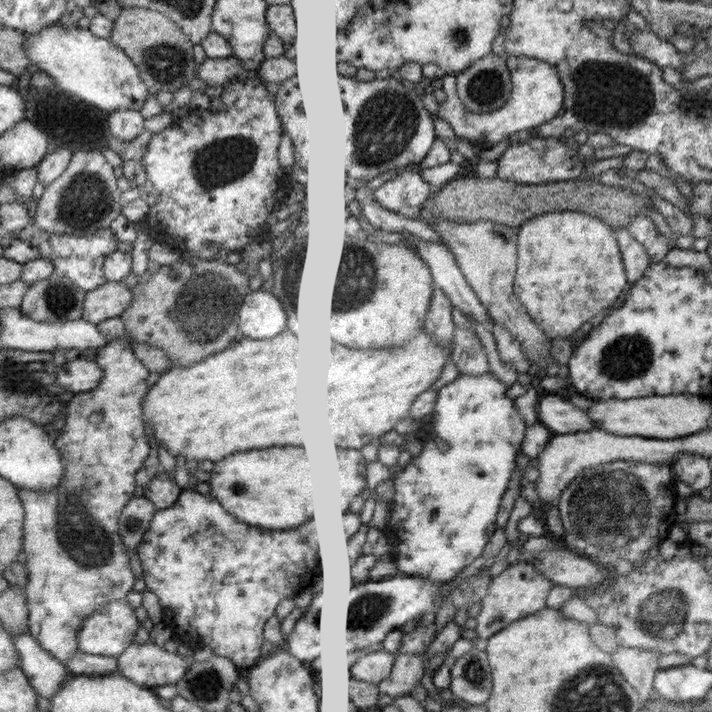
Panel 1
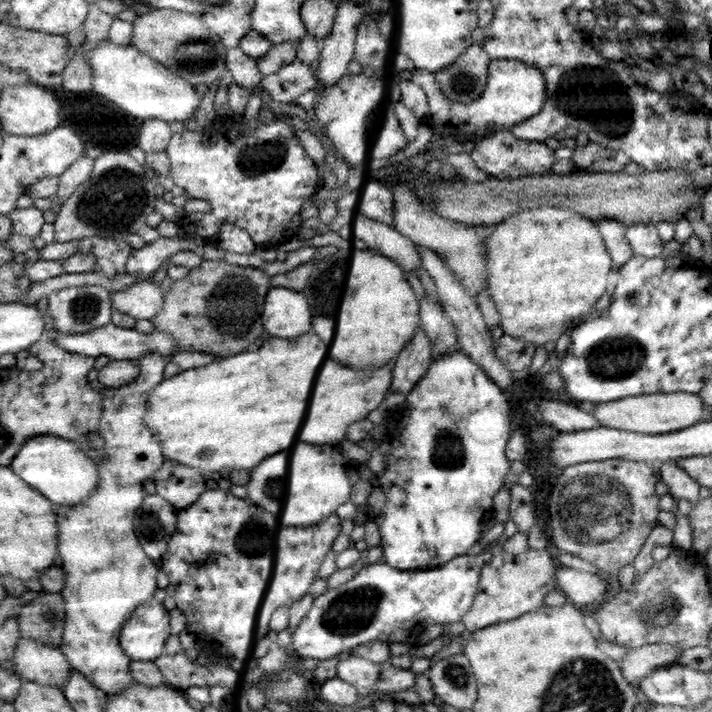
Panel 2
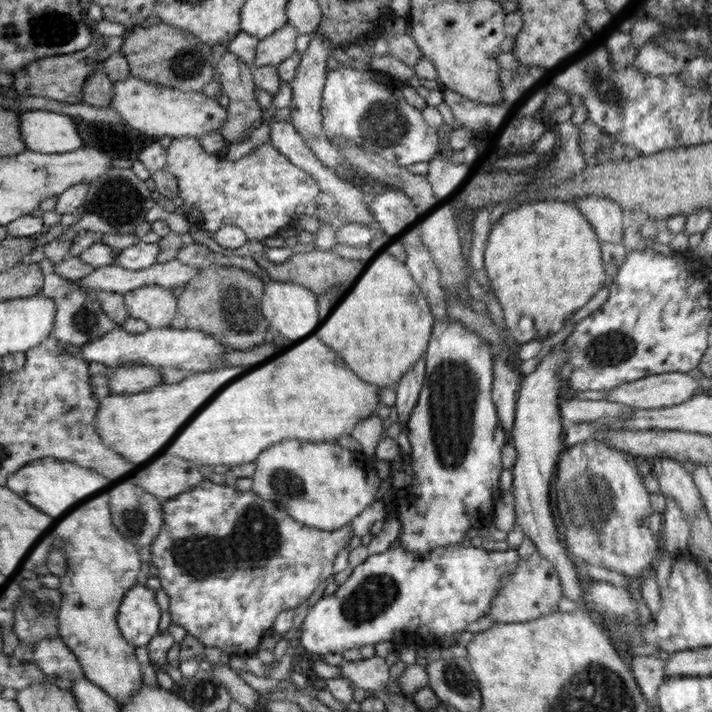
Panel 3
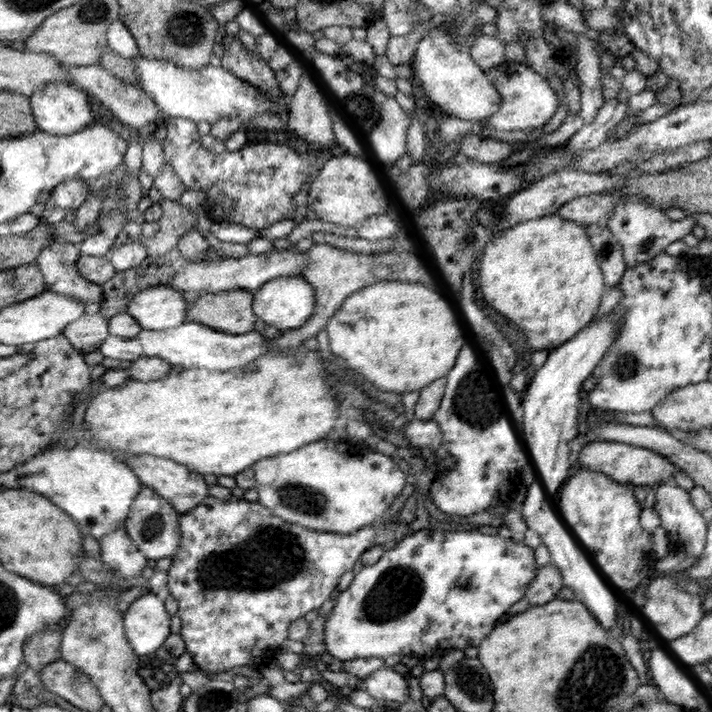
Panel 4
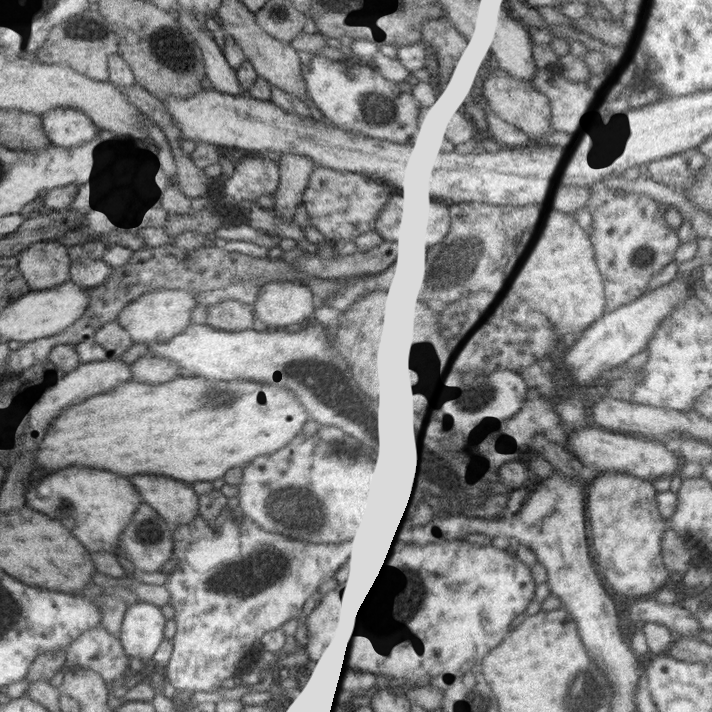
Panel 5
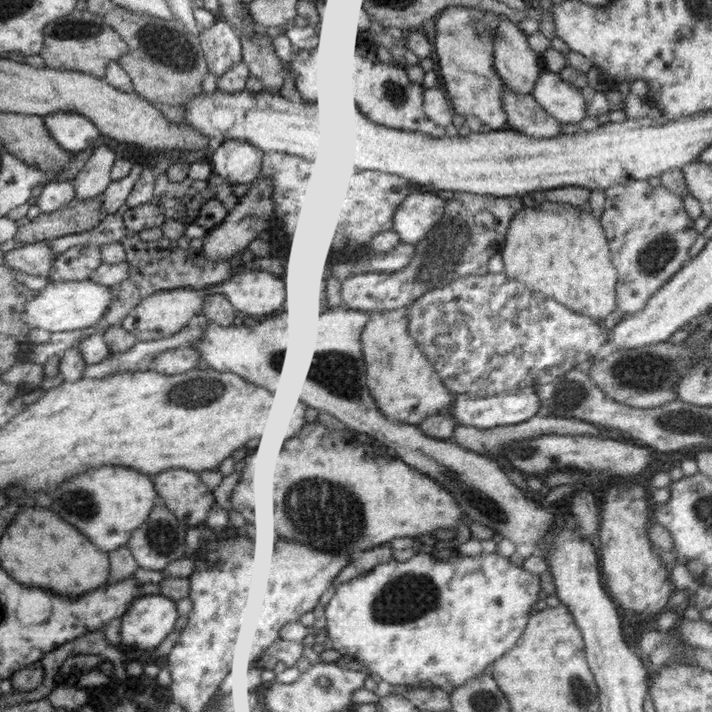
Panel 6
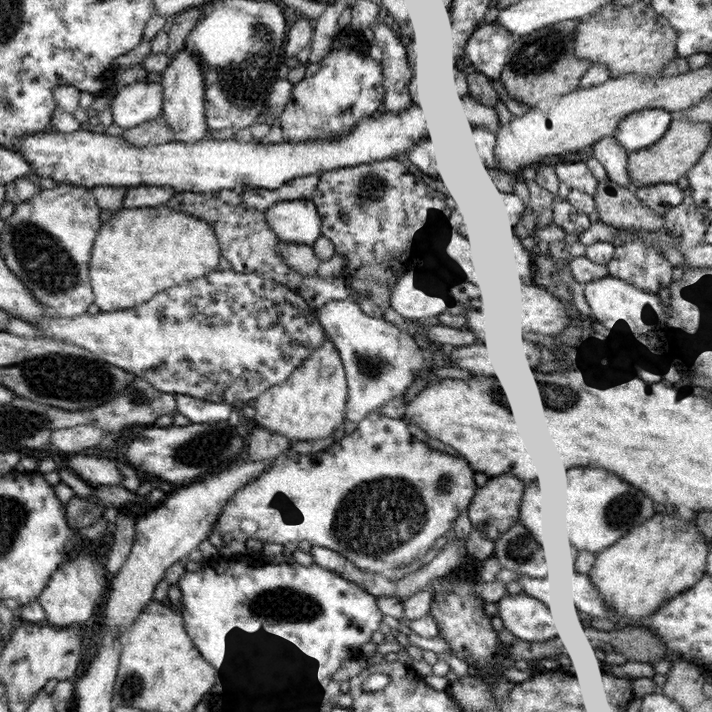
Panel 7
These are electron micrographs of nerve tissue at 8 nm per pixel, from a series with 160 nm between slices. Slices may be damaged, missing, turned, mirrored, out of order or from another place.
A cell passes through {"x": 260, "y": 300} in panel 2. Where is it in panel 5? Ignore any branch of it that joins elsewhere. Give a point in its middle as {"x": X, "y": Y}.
{"x": 231, "y": 315}

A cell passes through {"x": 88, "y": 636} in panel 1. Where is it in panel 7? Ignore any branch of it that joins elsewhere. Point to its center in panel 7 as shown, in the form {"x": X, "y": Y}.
{"x": 523, "y": 617}

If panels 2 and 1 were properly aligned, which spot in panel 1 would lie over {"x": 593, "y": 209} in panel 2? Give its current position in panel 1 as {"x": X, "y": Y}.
{"x": 610, "y": 209}

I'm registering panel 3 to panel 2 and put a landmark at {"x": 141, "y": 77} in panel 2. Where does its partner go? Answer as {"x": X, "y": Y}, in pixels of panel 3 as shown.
{"x": 139, "y": 93}

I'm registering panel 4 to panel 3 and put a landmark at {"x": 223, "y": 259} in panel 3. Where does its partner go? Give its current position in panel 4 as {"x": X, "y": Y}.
{"x": 219, "y": 257}

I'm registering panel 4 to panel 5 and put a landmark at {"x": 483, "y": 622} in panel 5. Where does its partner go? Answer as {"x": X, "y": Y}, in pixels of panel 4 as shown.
{"x": 486, "y": 612}

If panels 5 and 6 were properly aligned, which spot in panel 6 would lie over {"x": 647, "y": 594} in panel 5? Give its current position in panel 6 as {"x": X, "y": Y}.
{"x": 651, "y": 598}

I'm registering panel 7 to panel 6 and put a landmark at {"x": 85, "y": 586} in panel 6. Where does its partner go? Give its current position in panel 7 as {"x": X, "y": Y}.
{"x": 628, "y": 584}

